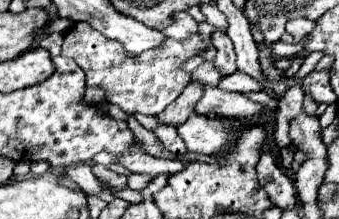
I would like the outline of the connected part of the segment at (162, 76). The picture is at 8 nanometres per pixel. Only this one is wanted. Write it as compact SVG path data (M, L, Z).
M81 21L81 23L75 23L75 27L65 33L65 41L63 41L63 51L61 51L61 55L73 57L75 63L85 71L85 75L87 75L87 85L99 85L99 87L103 87L105 93L107 93L107 101L119 105L125 113L129 113L129 115L133 115L133 113L159 115L171 101L175 101L175 99L181 95L181 91L183 91L185 85L187 85L187 79L191 77L189 73L185 73L185 71L181 69L181 65L183 65L189 57L195 57L197 51L207 49L207 45L209 45L209 43L203 41L199 35L193 35L193 37L189 37L189 39L185 39L185 41L167 39L165 45L159 47L159 49L145 51L145 53L141 53L141 55L137 55L137 57L127 57L123 45L119 45L119 43L113 41L113 39L107 39L105 35L101 35L99 31L95 31L89 23L83 23L83 21Z

